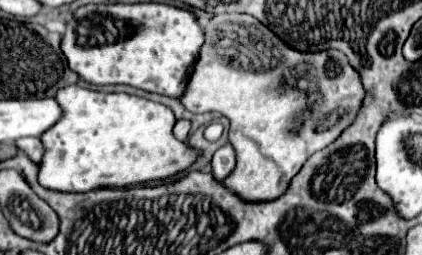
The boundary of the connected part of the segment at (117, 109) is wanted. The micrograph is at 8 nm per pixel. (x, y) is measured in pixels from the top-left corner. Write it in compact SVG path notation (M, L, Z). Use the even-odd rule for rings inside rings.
M78 84L58 90L56 100L62 106L64 116L60 122L56 122L50 130L42 134L46 152L40 162L38 180L44 188L60 190L60 192L90 192L90 190L108 188L108 186L126 188L126 186L136 186L146 182L158 182L184 172L202 154L202 150L196 150L190 144L174 138L172 128L176 118L174 118L174 112L164 104L158 104L140 96L130 96L124 92L106 94L98 90L88 90Z

